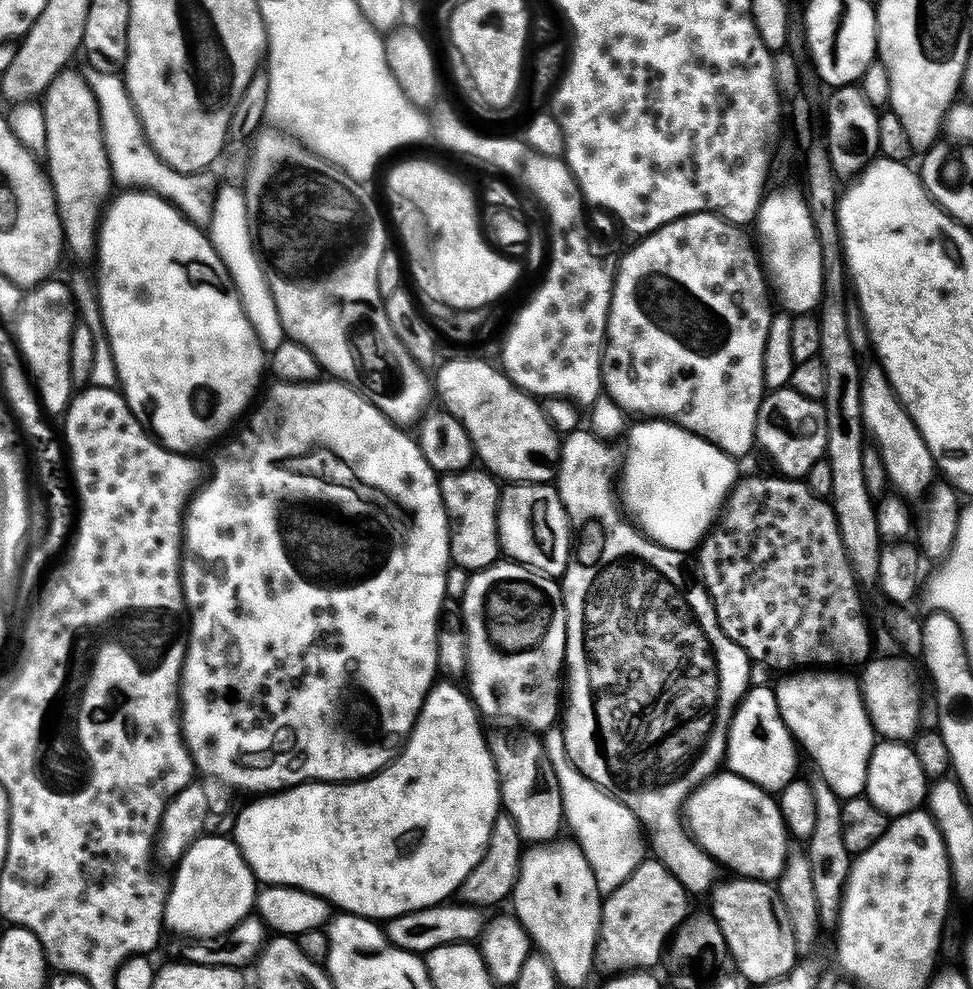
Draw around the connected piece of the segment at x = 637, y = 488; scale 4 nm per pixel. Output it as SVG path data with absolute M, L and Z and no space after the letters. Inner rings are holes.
M666 420L633 424L628 432L628 457L622 460L623 507L648 539L675 552L691 553L712 531L737 486L737 461L718 446Z

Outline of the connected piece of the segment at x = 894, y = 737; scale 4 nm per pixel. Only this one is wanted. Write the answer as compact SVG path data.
M885 655L880 660L869 659L862 675L862 691L864 694L864 705L868 708L868 717L872 725L876 727L877 737L888 742L912 742L920 735L920 680L916 677L916 668L911 659L901 658L899 655Z

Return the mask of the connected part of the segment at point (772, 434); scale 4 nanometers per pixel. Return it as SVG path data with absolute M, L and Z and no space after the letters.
M778 388L769 391L765 395L760 413L758 414L758 426L756 427L757 445L776 463L775 471L781 477L789 480L804 480L814 470L819 460L827 457L827 410L819 400L811 400L802 394L798 394L793 388Z

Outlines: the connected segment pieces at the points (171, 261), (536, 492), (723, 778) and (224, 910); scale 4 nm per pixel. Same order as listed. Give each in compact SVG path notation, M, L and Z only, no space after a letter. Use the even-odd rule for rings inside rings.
M128 190L120 195L124 196L118 197L119 195L117 195L107 205L102 217L100 235L98 237L98 261L100 260L98 295L100 310L109 345L112 347L118 384L122 389L124 399L128 401L132 413L144 423L145 429L155 439L159 440L168 451L181 454L196 454L199 448L204 448L207 444L214 443L219 436L225 435L224 437L227 437L229 435L227 432L232 427L234 427L233 429L237 427L236 419L240 415L243 417L253 407L254 401L261 391L260 383L264 380L264 368L266 372L266 353L260 344L260 339L250 322L250 318L246 314L246 310L242 306L240 295L236 293L232 276L228 273L228 268L222 262L220 255L216 253L216 247L212 245L205 229L191 224L173 204L169 204L168 201L151 192Z
M513 484L499 493L496 527L503 555L548 578L563 577L574 551L574 525L552 484Z
M717 774L701 784L688 798L686 805L686 827L693 840L704 849L717 865L726 867L737 877L745 880L779 881L788 866L790 855L790 833L780 813L777 797L764 792L758 786L746 782L740 776Z
M204 834L178 862L172 893L167 893L164 922L169 933L188 936L189 941L209 940L226 934L238 922L253 915L258 881L241 854L235 839Z

